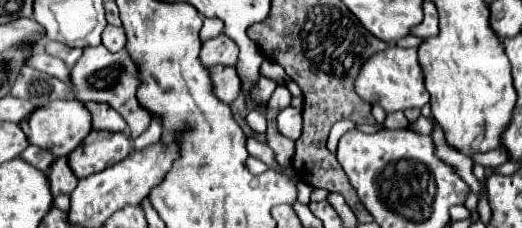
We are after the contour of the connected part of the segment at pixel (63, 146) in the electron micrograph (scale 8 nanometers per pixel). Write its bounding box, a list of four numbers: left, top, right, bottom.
[20,99,92,157]

